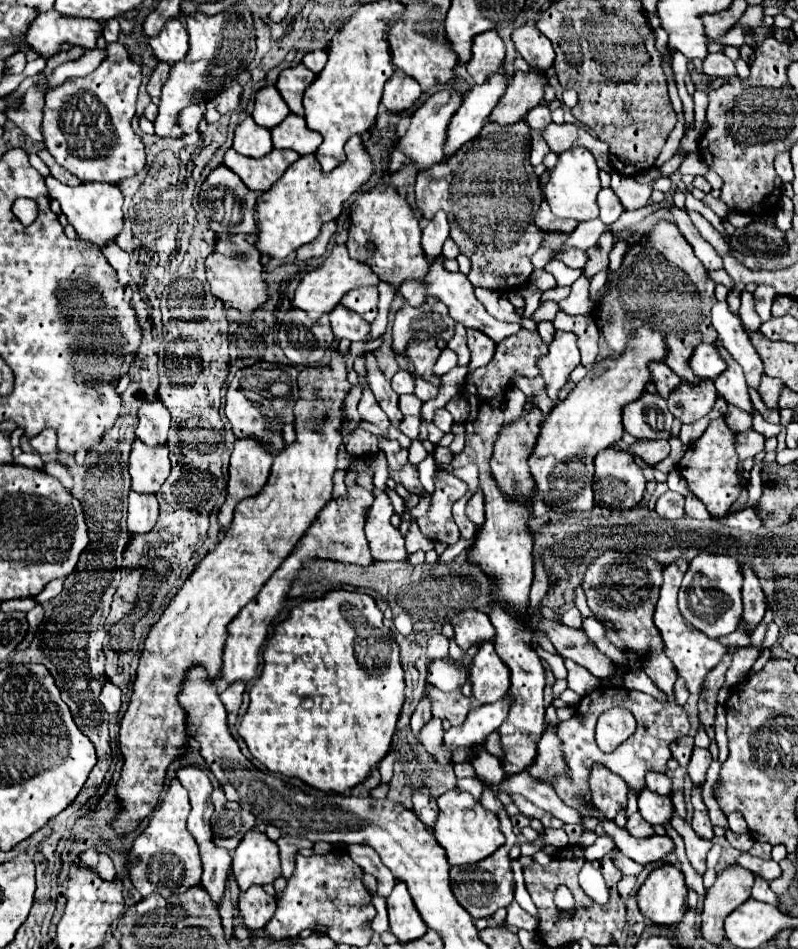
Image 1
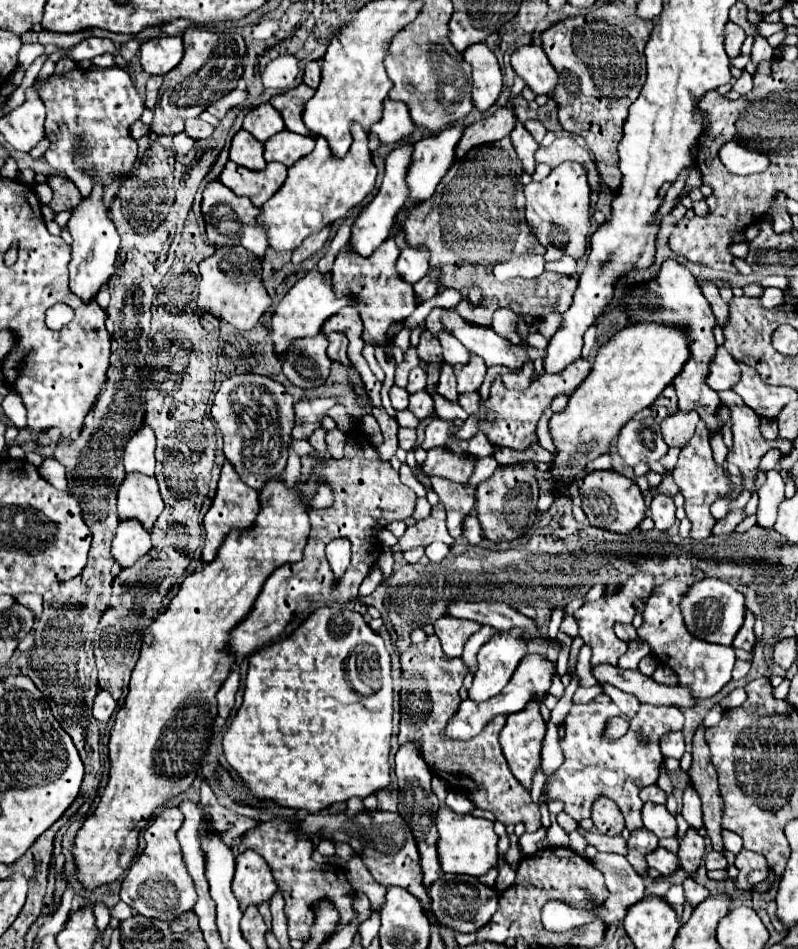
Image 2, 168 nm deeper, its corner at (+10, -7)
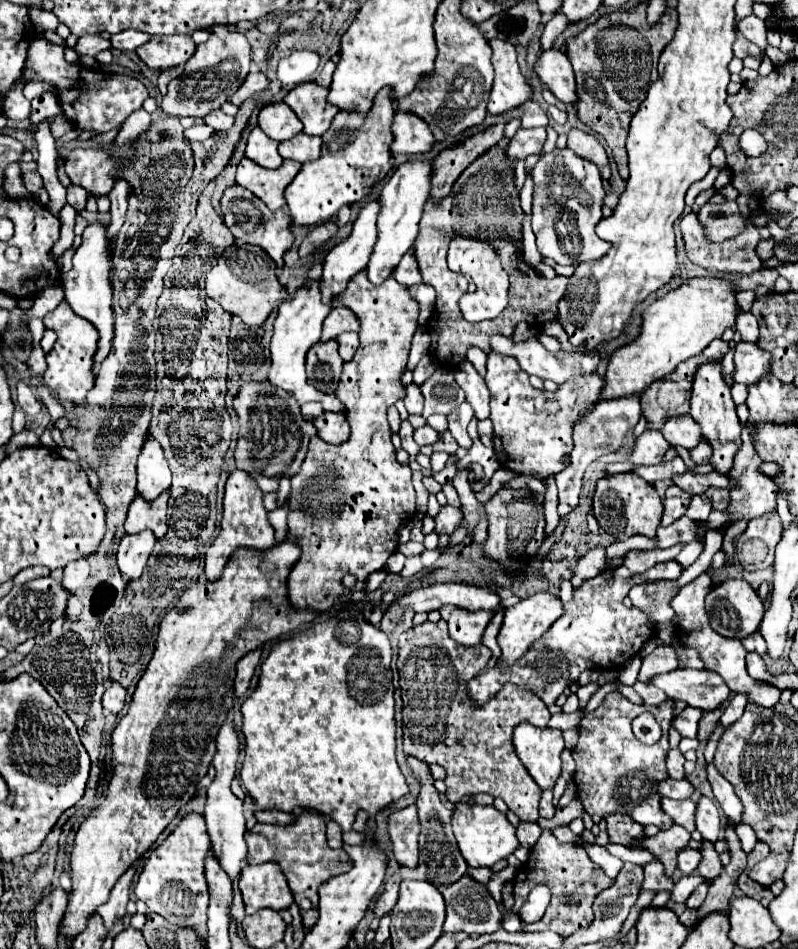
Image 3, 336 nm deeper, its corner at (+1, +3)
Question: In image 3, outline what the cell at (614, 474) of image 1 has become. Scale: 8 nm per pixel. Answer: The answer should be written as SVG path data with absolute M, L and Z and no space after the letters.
M634 472L612 474L598 480L596 492L592 498L592 514L600 522L602 530L614 538L634 536L634 534L646 534L652 538L656 534L656 528L660 526L662 500L656 488L648 484L644 478L640 478L638 474Z

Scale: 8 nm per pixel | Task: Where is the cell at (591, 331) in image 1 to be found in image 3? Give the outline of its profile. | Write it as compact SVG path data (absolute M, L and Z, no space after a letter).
M488 354L486 363L486 382L490 388L490 420L494 422L494 450L504 468L510 468L514 472L526 472L526 474L536 474L542 480L546 480L548 474L558 474L564 470L562 466L562 456L570 454L572 450L572 430L570 422L580 418L580 414L586 414L592 404L600 396L600 388L604 384L604 378L598 372L592 374L578 374L576 378L566 380L564 384L558 386L556 392L548 394L546 390L536 390L528 382L528 374L524 370L516 370L518 362L515 358L504 356L504 354Z

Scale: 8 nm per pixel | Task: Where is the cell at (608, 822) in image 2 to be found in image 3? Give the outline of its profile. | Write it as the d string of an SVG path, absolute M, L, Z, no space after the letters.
M628 814L606 816L606 828L610 834L610 842L624 844L624 846L630 844L630 838L642 836L642 826L638 822L634 822Z

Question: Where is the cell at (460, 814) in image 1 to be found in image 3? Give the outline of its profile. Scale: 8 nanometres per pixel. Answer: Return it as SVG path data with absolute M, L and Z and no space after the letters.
M466 802L456 804L452 814L452 830L456 836L458 848L470 868L494 866L498 860L508 858L518 848L516 828L508 822L506 814L496 810L492 804L490 806L480 806L480 804L470 806Z

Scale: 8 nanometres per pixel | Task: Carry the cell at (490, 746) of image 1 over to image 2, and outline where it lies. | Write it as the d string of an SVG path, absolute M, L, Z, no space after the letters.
M429 634L425 642L411 644L405 652L401 652L399 744L407 744L411 740L419 742L419 754L425 758L427 768L435 776L443 778L453 790L461 788L477 808L493 812L495 818L505 826L523 822L527 832L535 832L541 828L539 806L511 774L497 740L507 716L495 716L495 720L491 720L491 724L487 724L487 728L483 728L483 732L471 740L449 740L443 736L445 724L457 710L461 678L467 672L469 670L461 658L443 656L439 638L435 634Z

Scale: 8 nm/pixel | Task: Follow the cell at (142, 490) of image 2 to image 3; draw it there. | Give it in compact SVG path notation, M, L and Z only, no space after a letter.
M164 490L154 500L144 500L142 494L136 494L132 504L128 506L128 518L126 518L126 532L136 534L140 530L152 530L156 538L162 538L168 530L166 524L166 504L170 498L170 490Z

